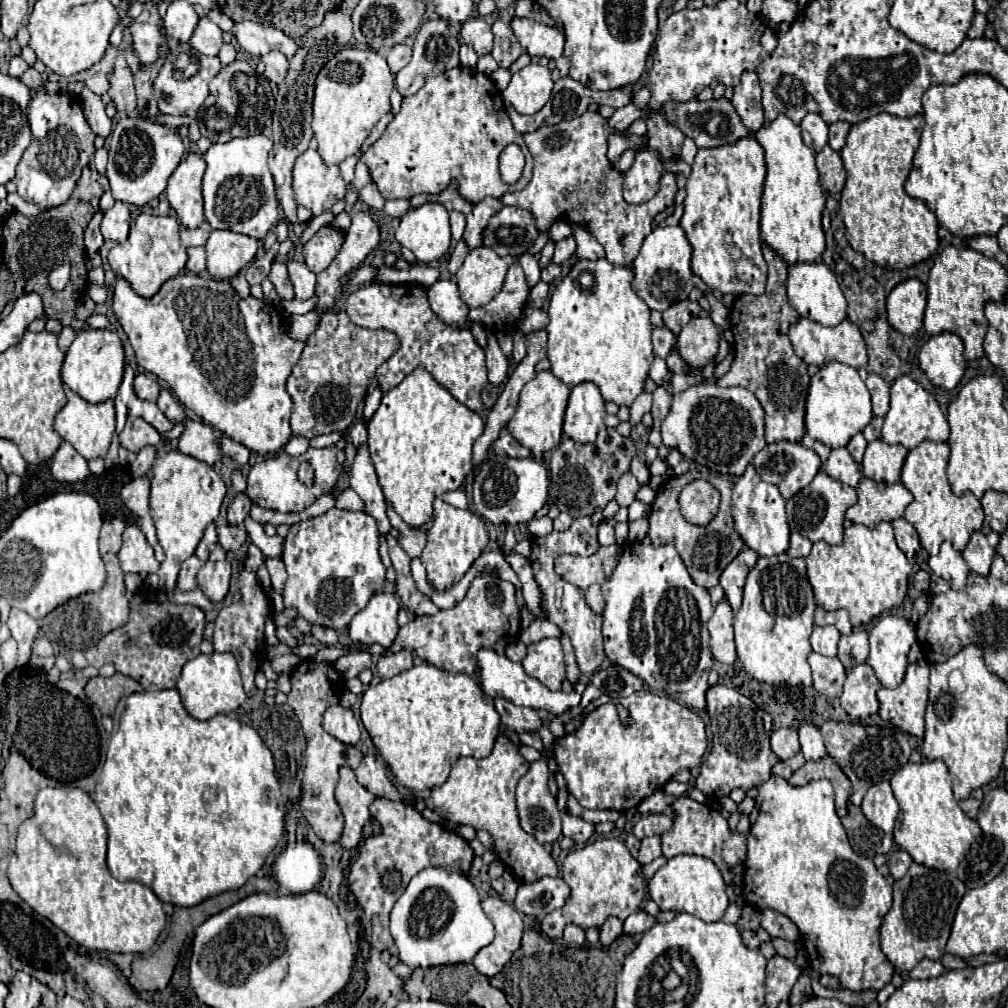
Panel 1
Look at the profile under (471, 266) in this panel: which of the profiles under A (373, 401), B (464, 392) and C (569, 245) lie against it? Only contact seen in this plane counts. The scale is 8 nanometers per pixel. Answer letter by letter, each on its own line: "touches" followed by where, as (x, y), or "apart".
A: apart
B: apart
C: apart

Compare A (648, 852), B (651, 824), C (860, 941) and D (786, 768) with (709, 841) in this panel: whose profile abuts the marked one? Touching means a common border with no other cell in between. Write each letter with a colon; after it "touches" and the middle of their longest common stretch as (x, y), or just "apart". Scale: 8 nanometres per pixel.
A: touches (661, 844)
B: touches (669, 828)
C: touches (745, 848)
D: apart

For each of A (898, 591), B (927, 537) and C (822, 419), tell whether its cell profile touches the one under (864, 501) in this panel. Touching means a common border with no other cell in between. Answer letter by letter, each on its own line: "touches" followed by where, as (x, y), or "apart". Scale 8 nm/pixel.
A: touches (874, 527)
B: touches (910, 494)
C: apart

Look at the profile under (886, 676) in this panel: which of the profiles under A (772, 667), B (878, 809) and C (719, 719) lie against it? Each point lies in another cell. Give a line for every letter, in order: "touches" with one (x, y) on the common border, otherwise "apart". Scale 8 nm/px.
A: apart
B: apart
C: apart

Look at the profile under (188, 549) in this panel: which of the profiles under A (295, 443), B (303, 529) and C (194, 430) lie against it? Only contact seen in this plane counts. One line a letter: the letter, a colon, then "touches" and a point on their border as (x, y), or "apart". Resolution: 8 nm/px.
A: apart
B: apart
C: touches (196, 458)

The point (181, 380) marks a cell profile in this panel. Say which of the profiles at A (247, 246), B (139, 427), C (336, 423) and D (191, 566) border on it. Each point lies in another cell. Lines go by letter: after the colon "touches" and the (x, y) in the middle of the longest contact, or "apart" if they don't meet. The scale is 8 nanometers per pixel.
A: touches (220, 279)
B: apart
C: touches (288, 391)
D: apart

